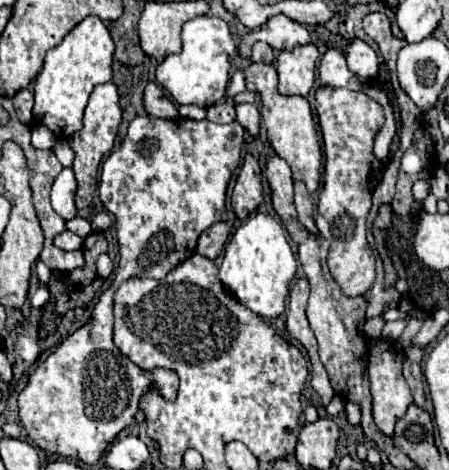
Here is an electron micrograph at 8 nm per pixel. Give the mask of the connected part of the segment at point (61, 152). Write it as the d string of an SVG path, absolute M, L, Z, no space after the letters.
M58 141L54 145L54 153L58 157L58 161L62 163L62 167L70 167L72 161L74 161L74 151L70 149L70 145L66 141Z

